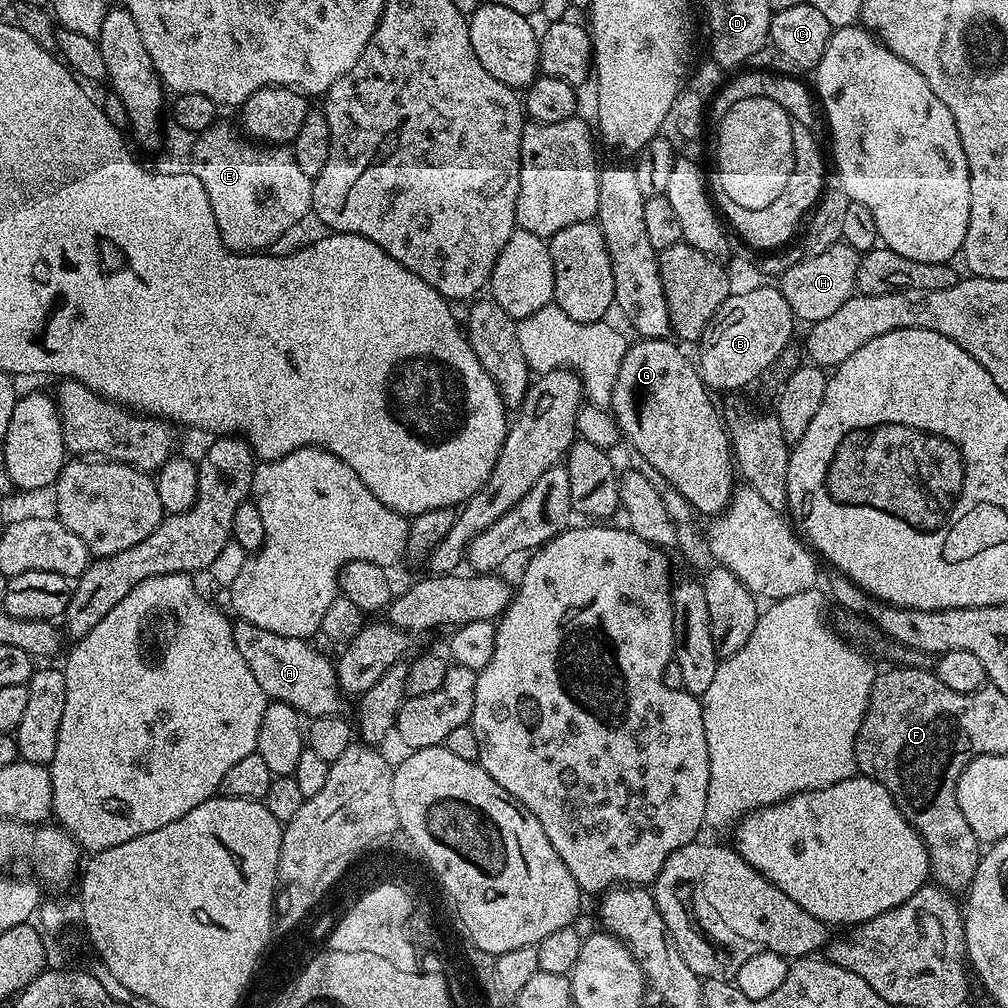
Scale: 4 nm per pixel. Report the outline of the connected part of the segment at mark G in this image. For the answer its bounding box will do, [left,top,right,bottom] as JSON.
[610,338,734,518]

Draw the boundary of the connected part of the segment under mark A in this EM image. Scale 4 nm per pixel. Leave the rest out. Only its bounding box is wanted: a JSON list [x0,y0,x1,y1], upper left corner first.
[232,619,342,718]

